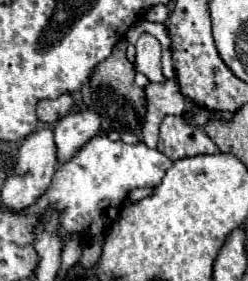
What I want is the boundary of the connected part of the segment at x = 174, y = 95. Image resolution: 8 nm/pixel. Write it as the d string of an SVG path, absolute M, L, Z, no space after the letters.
M167 79L164 83L149 83L145 88L145 118L142 123L143 143L151 149L157 147L159 123L165 115L185 115L193 105L189 97L179 91L175 79Z

